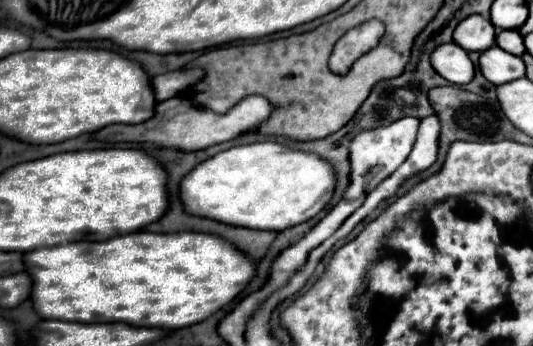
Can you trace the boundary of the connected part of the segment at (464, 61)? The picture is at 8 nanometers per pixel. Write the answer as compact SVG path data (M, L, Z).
M453 42L441 44L431 52L431 66L435 68L435 72L439 72L439 76L457 86L469 84L475 74L467 52Z

